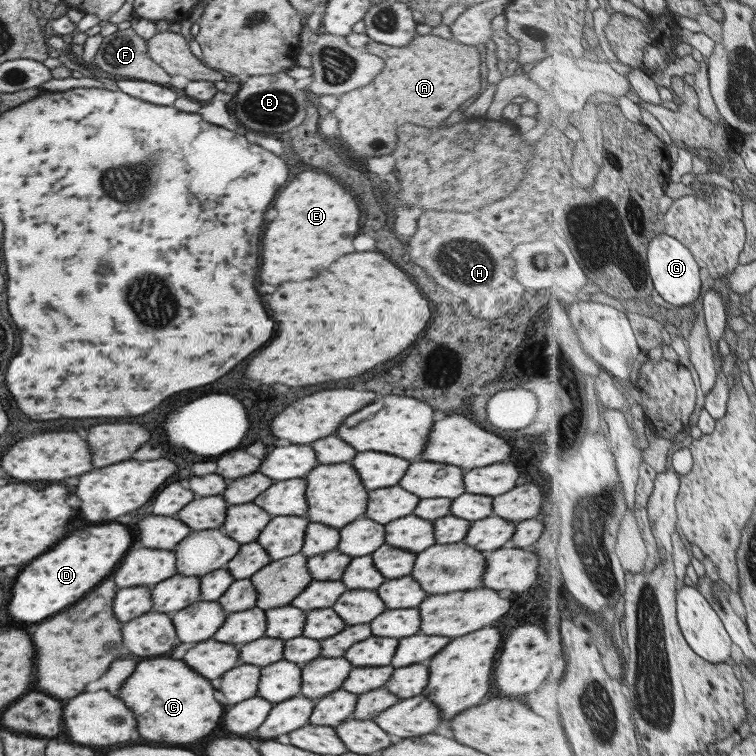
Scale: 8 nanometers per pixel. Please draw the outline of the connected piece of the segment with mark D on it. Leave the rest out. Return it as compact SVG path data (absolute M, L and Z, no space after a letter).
M123 524L89 526L69 534L49 552L33 558L33 562L29 562L19 572L11 588L11 600L7 604L9 616L21 622L39 622L61 612L63 608L79 600L85 592L95 588L115 568L129 544L131 534Z

